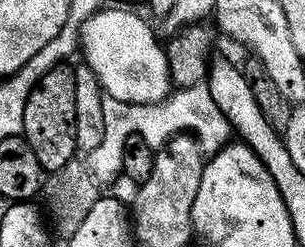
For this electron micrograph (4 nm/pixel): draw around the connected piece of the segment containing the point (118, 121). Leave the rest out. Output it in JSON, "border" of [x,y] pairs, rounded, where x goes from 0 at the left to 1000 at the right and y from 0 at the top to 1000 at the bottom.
{"border":[[[675,336],[600,364],[577,360],[541,397],[538,413],[515,421],[416,417],[341,385],[331,453],[341,457],[341,547],[331,583],[282,611],[279,623],[285,680],[328,745],[364,745],[403,700],[410,567],[423,547],[462,547],[492,595],[521,607],[557,559],[623,534],[639,543],[666,623],[689,632],[748,587],[757,567],[751,551],[761,555],[764,543],[757,506],[711,437]]]}

